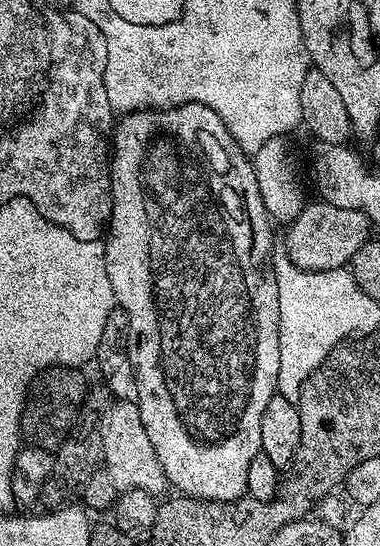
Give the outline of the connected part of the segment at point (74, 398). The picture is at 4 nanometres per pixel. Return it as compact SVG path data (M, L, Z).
M53 366L40 373L28 389L26 403L20 419L20 434L25 445L33 448L59 449L69 439L72 427L80 416L88 384L84 376L72 366Z

